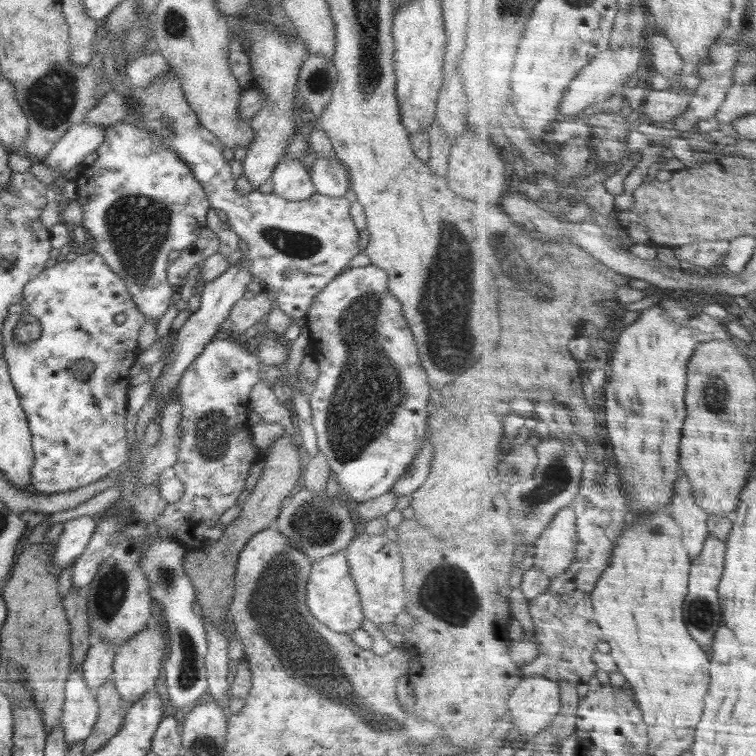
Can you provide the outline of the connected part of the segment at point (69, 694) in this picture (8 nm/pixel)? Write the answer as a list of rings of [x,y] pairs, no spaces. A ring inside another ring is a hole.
[[[71,665],[71,673],[65,682],[65,702],[62,708],[61,725],[68,746],[84,742],[85,738],[90,736],[92,729],[97,723],[99,707],[95,694],[88,690],[88,686],[83,677],[83,670],[80,665]]]

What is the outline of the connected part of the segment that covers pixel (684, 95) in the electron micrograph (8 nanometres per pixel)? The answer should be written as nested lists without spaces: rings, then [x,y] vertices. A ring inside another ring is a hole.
[[[673,89],[647,92],[643,111],[650,116],[654,124],[671,124],[689,110],[694,96],[696,92],[692,89],[678,92]]]

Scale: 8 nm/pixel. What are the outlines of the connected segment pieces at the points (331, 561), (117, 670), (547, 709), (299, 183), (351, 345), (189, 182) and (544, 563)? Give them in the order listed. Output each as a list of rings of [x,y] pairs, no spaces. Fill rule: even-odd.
[[[344,553],[330,554],[312,563],[310,580],[306,586],[306,605],[309,611],[318,620],[334,633],[349,635],[352,631],[362,628],[364,617],[360,598],[350,575],[350,565]]]
[[[147,626],[144,632],[132,636],[128,642],[117,646],[112,681],[114,681],[114,686],[116,686],[122,702],[125,702],[126,708],[138,704],[138,700],[142,700],[144,694],[154,690],[156,686],[154,682],[160,674],[160,668],[162,668],[166,656],[166,644],[159,630],[156,630],[154,626]]]
[[[544,675],[524,677],[514,692],[514,698],[508,702],[511,711],[506,726],[516,727],[521,732],[519,744],[537,737],[542,731],[550,729],[551,724],[562,711],[562,689],[558,681]]]
[[[280,160],[272,171],[271,179],[273,192],[286,200],[304,200],[316,193],[309,172],[296,160]]]
[[[372,264],[349,266],[314,297],[306,326],[310,334],[308,360],[318,364],[319,370],[310,398],[317,448],[327,458],[336,482],[350,500],[364,502],[381,497],[398,482],[428,438],[428,395],[432,389],[420,366],[402,305],[389,291],[387,272]]]
[[[118,122],[110,127],[106,128],[104,133],[104,141],[98,148],[96,154],[98,158],[90,164],[90,166],[83,166],[80,175],[75,179],[76,182],[76,202],[80,204],[84,211],[84,217],[82,220],[82,227],[87,231],[89,240],[92,240],[91,249],[96,251],[104,262],[123,280],[126,285],[127,291],[132,295],[134,302],[138,305],[139,311],[145,316],[147,320],[151,322],[159,322],[160,318],[164,316],[164,313],[170,306],[170,298],[174,294],[173,287],[167,281],[167,268],[169,267],[169,261],[173,255],[177,252],[188,248],[200,234],[200,229],[206,227],[206,218],[210,211],[210,203],[202,185],[194,178],[193,172],[186,164],[182,163],[182,160],[164,146],[162,138],[160,136],[154,136],[134,124],[128,124],[128,122]]]
[[[573,506],[563,508],[538,539],[536,564],[554,582],[566,574],[578,558],[576,552],[581,541],[577,531],[578,513]]]

